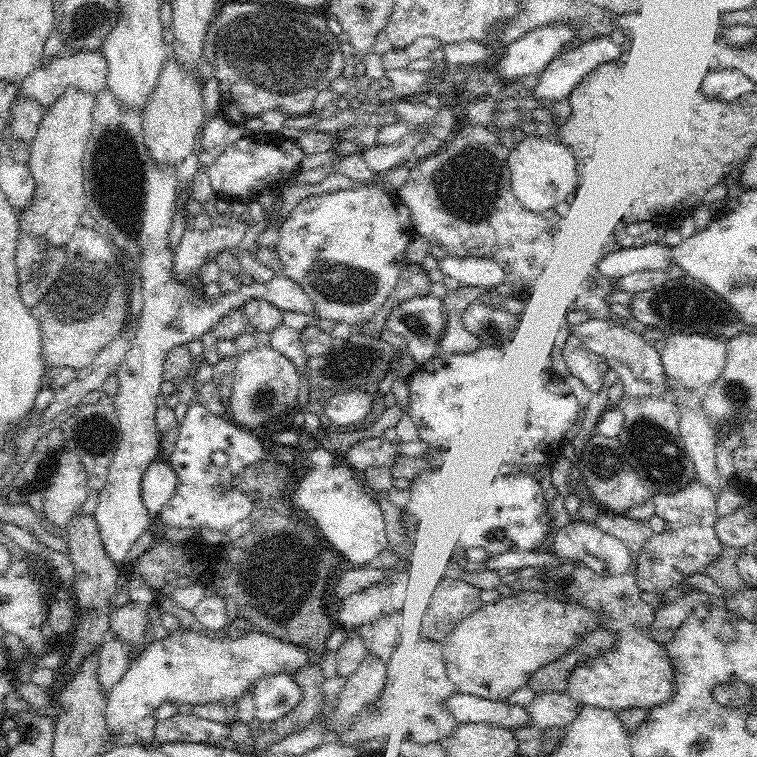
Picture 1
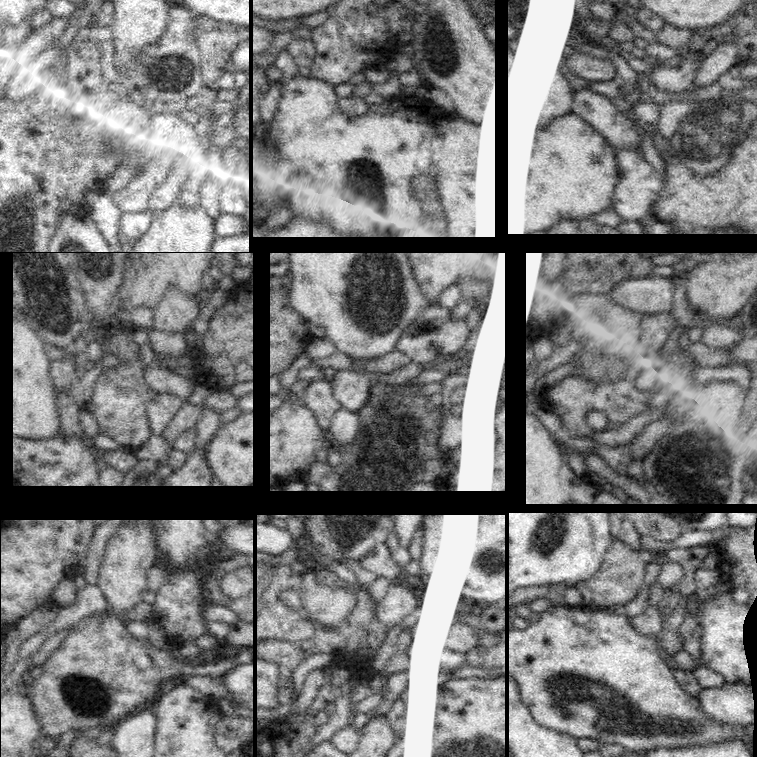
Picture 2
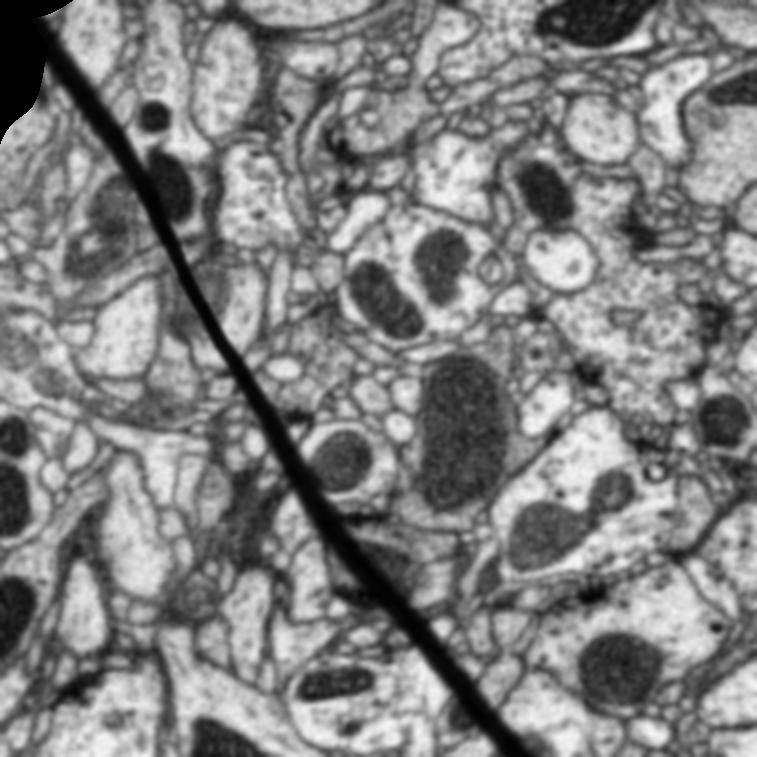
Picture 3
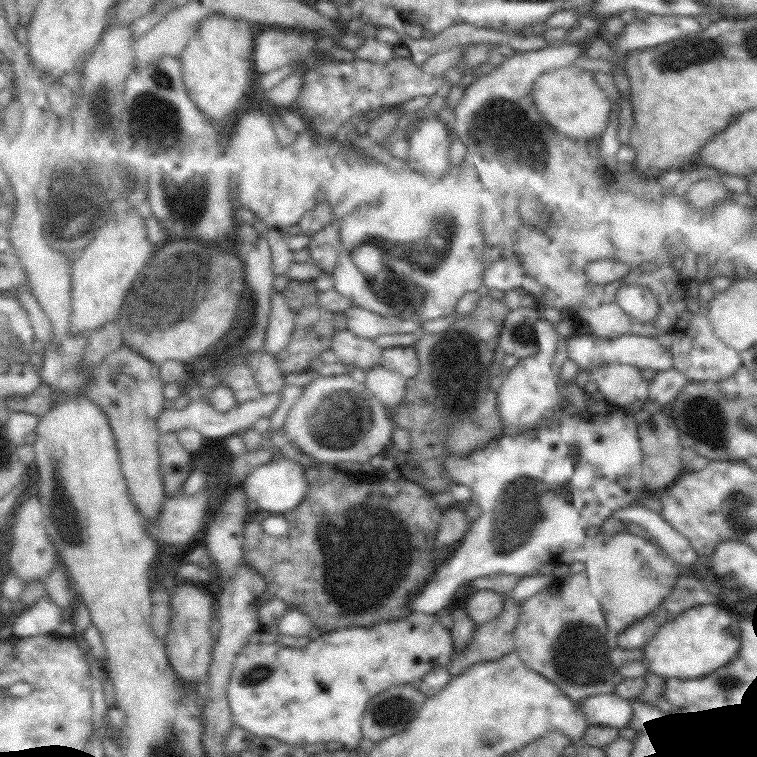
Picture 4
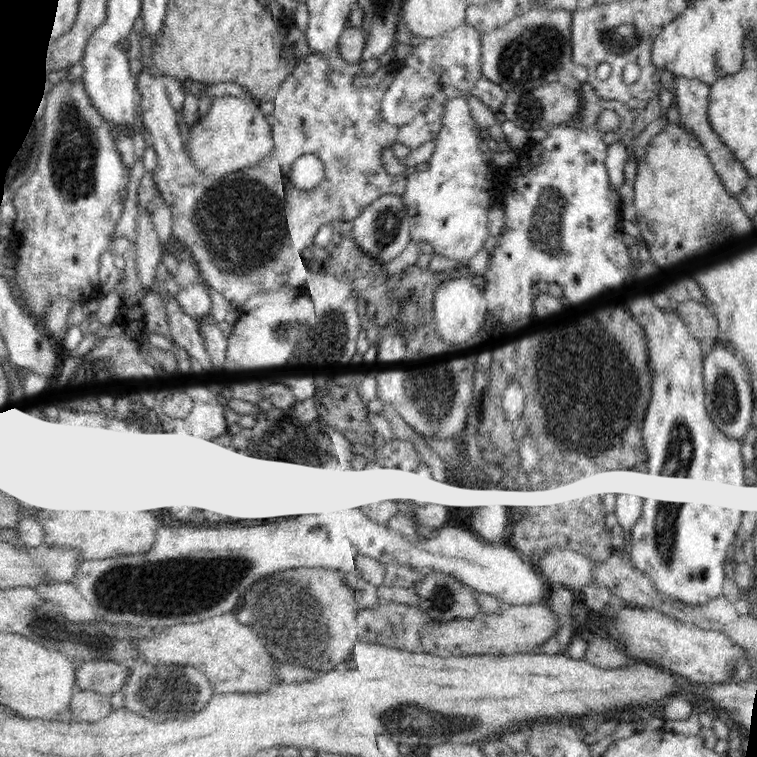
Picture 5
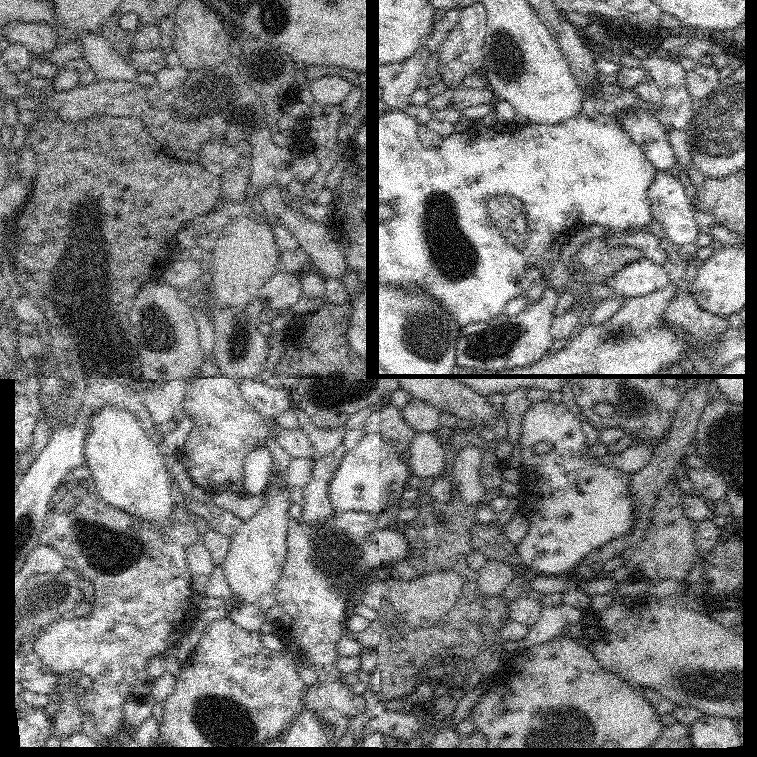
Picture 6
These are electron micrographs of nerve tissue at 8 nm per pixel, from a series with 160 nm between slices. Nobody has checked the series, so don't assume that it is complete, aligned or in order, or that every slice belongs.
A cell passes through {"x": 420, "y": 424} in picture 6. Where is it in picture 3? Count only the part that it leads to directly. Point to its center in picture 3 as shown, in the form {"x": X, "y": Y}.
{"x": 408, "y": 393}

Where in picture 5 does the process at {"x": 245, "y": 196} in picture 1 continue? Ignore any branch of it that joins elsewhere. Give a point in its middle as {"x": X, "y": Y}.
{"x": 206, "y": 422}

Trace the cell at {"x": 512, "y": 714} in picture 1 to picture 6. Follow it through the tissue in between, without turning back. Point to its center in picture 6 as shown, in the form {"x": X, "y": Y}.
{"x": 717, "y": 735}

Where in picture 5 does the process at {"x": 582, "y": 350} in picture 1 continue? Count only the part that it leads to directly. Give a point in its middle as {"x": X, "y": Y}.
{"x": 243, "y": 236}

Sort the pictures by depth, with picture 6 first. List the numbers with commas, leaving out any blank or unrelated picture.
6, 2, 3, 4, 5, 1

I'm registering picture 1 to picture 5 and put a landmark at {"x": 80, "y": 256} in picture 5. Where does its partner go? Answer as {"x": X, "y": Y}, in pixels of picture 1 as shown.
{"x": 412, "y": 26}

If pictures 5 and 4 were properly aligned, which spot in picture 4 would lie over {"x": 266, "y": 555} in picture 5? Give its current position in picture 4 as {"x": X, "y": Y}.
{"x": 220, "y": 270}

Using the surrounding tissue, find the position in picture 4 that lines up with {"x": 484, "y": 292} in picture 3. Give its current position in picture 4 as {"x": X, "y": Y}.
{"x": 480, "y": 271}

